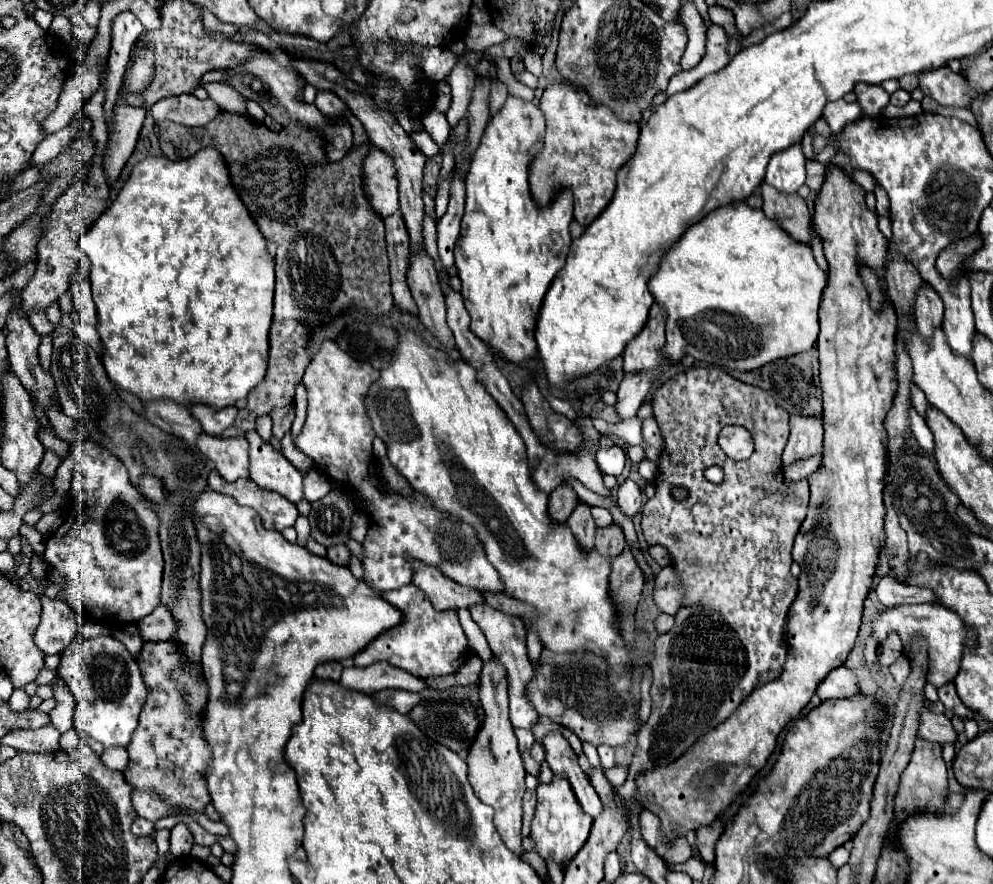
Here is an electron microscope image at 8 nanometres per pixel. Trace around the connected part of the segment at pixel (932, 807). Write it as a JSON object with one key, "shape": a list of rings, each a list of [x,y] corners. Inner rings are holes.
{"shape":[[[915,740],[915,750],[907,768],[901,772],[899,788],[895,792],[895,818],[901,820],[911,812],[925,810],[925,812],[941,812],[943,810],[943,796],[947,796],[947,766],[941,758],[941,746],[931,744],[925,740]]]}

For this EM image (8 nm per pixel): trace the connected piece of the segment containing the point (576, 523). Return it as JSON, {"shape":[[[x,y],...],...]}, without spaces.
{"shape":[[[577,504],[577,508],[573,510],[573,514],[567,520],[567,526],[571,528],[575,540],[579,540],[581,548],[593,548],[595,522],[593,522],[593,516],[589,512],[589,506]]]}

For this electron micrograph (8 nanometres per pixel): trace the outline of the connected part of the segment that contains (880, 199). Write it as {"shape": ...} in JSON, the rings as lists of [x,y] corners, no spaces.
{"shape":[[[875,186],[875,196],[877,196],[877,216],[889,216],[887,192],[883,192],[881,186]]]}

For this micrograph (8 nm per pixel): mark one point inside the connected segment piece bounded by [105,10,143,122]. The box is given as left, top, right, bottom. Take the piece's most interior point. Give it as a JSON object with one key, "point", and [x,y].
{"point":[126,29]}

